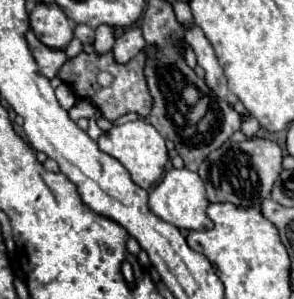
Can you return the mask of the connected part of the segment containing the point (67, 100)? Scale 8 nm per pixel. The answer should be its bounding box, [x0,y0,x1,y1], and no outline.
[56,87,76,109]

